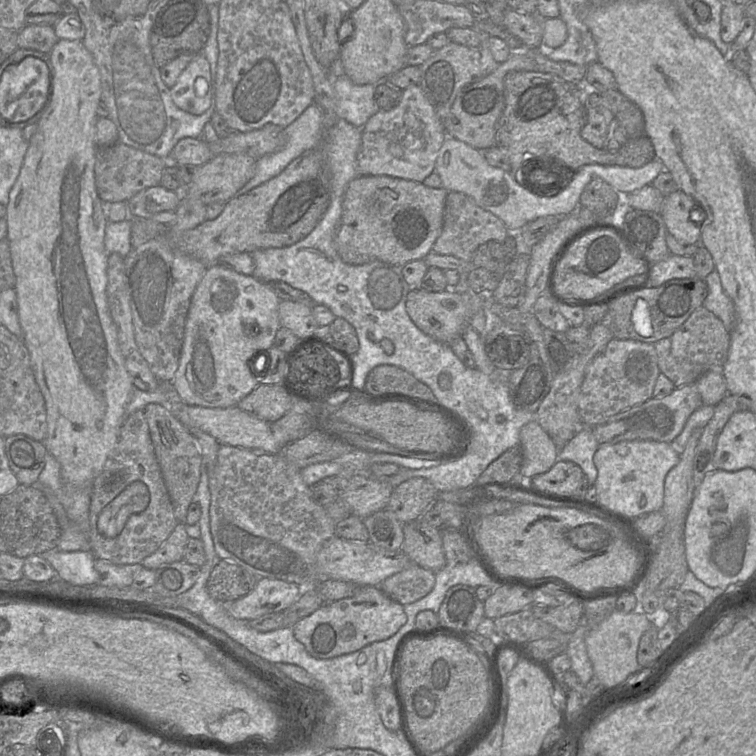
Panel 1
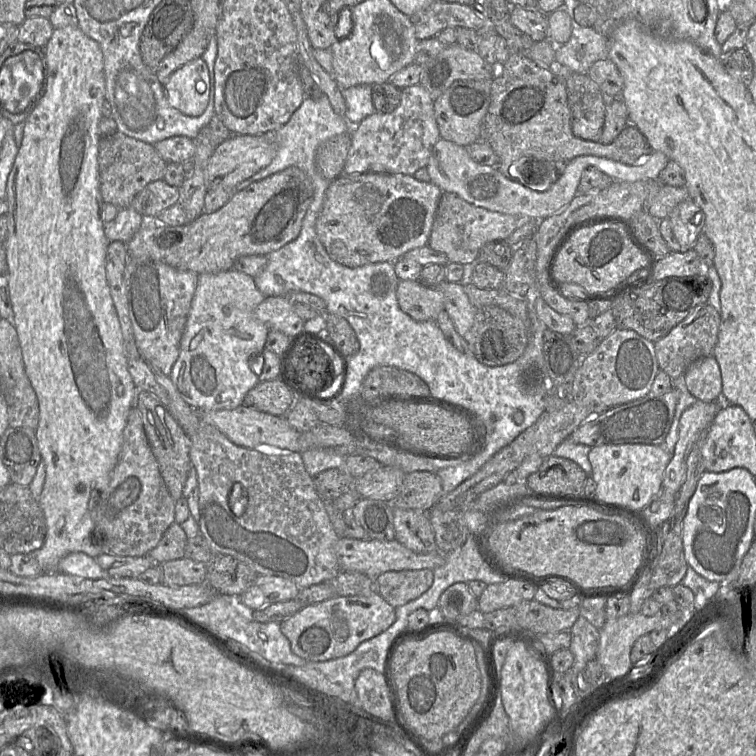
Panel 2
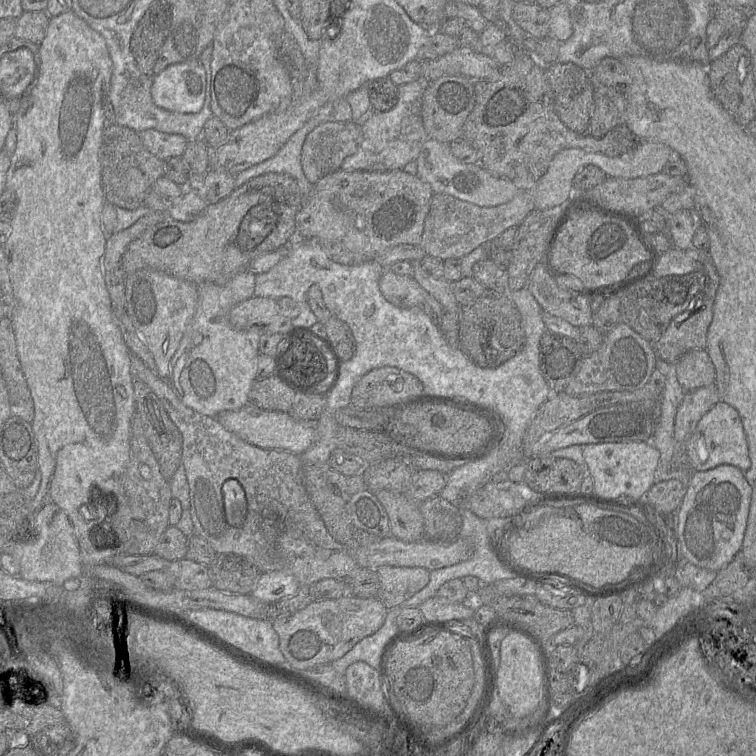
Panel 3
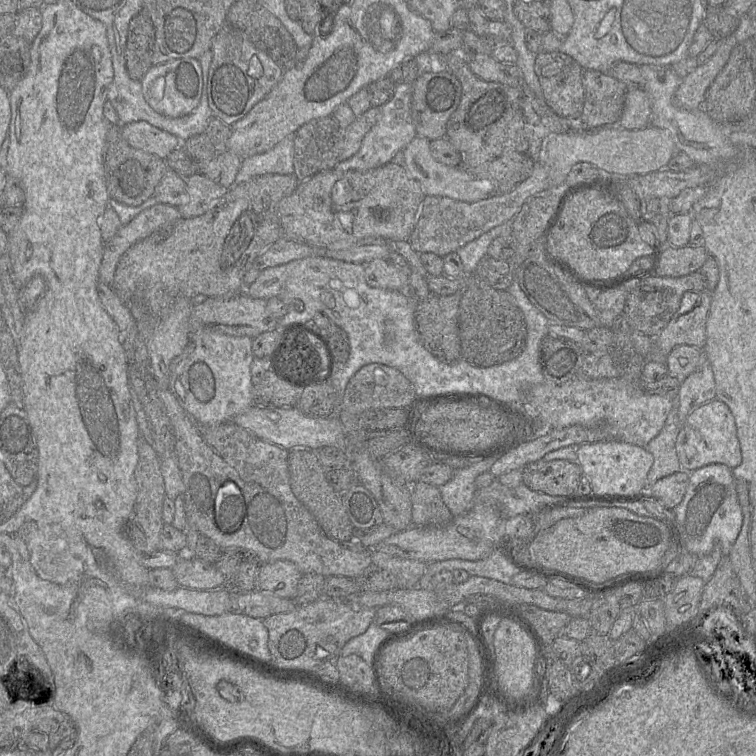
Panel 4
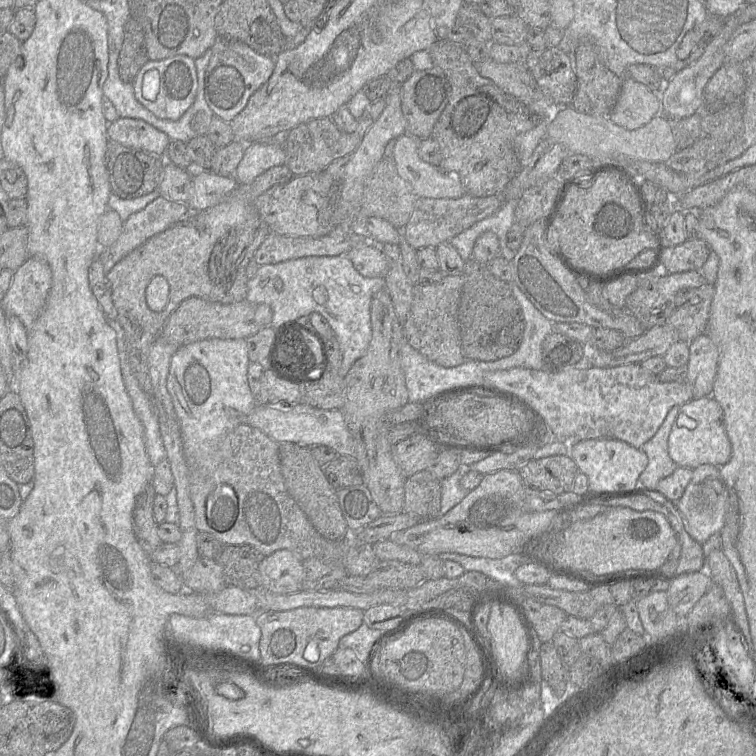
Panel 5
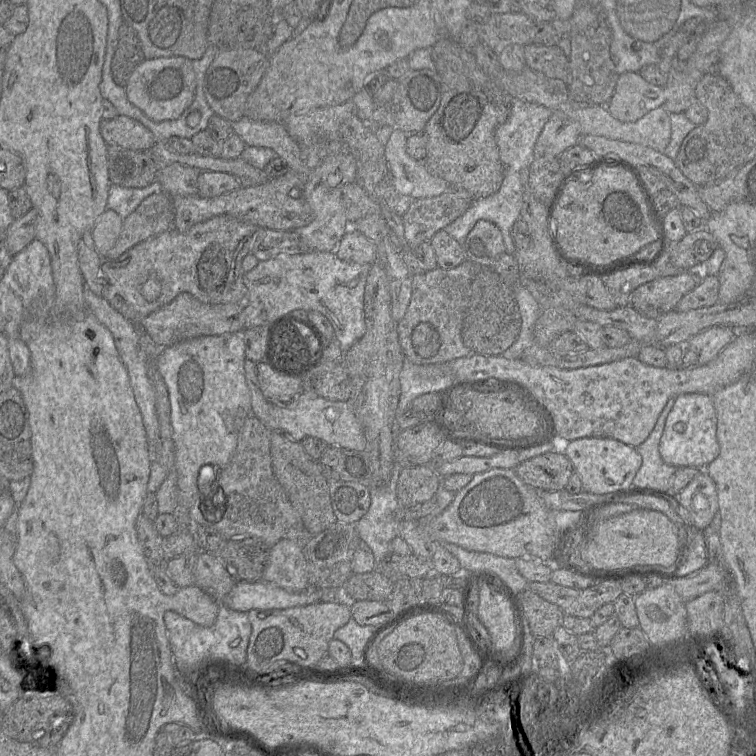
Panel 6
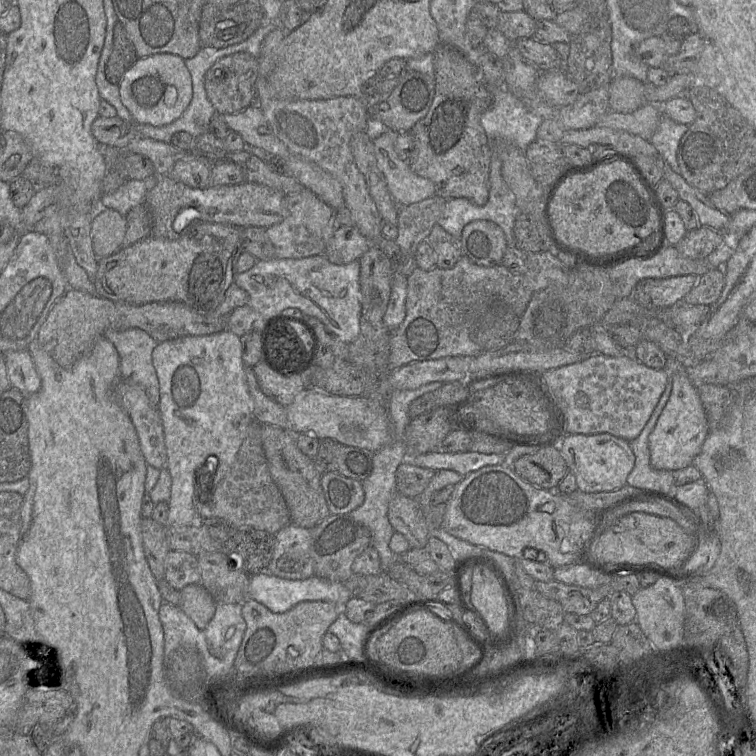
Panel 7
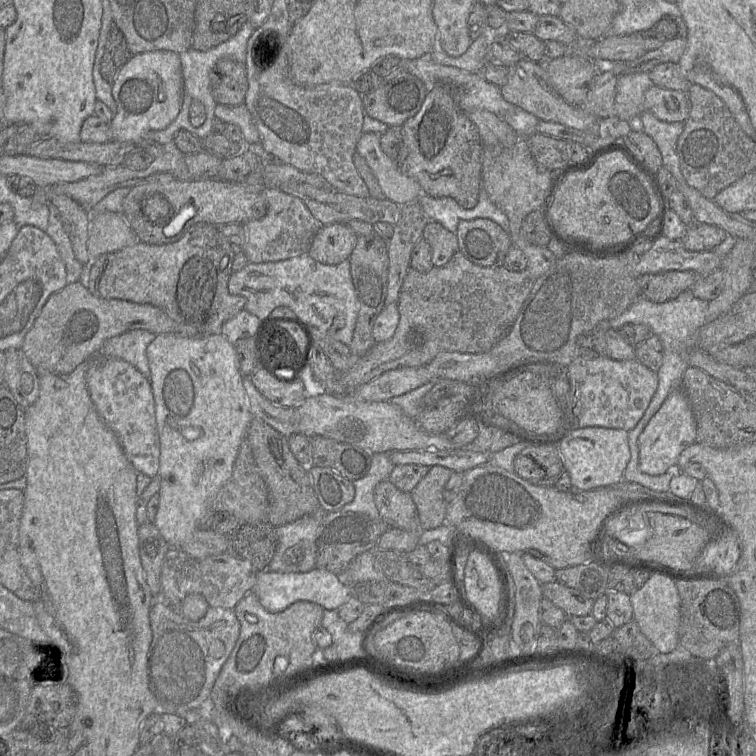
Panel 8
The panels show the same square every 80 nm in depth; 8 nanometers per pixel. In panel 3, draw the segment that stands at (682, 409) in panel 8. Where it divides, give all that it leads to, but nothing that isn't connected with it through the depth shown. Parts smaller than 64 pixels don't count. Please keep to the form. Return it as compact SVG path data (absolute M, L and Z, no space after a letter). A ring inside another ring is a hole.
M718 401L704 414L686 440L685 453L689 464L696 471L709 470L722 464L735 466L743 472L747 471L751 460L746 434L738 411L729 404Z

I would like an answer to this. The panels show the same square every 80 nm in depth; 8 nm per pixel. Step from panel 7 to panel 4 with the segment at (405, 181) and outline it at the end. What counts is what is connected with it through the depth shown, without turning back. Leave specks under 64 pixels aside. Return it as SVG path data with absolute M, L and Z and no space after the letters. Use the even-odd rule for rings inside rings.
M416 136L401 152L403 164L410 175L419 182L426 196L445 196L464 202L477 202L497 194L492 180L481 179L462 166L448 166L433 158L430 141Z

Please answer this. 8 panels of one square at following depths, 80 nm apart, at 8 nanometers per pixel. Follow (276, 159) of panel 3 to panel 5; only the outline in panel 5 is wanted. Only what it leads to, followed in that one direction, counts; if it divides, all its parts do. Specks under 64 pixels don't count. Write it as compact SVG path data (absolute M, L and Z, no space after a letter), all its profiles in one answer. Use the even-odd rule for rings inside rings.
M250 143L233 174L239 185L249 184L274 166L286 164L286 152L278 143Z

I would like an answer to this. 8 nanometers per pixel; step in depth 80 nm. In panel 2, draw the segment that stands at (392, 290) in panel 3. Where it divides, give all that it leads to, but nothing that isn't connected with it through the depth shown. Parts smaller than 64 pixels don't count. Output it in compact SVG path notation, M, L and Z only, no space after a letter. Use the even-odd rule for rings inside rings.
M400 280L397 300L400 309L416 321L435 321L438 314L445 310L442 292L437 288L423 285L419 280Z

